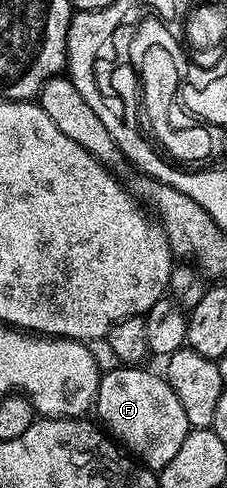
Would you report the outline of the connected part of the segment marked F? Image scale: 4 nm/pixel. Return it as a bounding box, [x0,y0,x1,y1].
[94,366,192,472]

